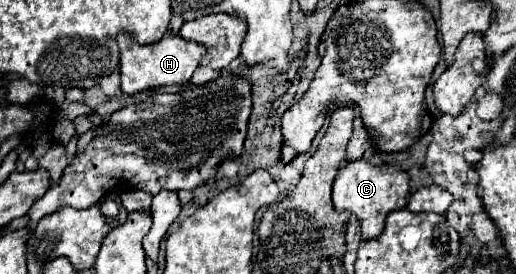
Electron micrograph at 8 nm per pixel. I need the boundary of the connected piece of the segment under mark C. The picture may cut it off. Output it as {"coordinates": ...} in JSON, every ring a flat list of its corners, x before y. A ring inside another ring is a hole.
{"coordinates":[[343,161,333,183,333,205,337,211,351,211,359,217,363,239,377,237,385,227,385,217,391,211,405,209,409,195,409,175,399,167,375,165,369,161]]}

